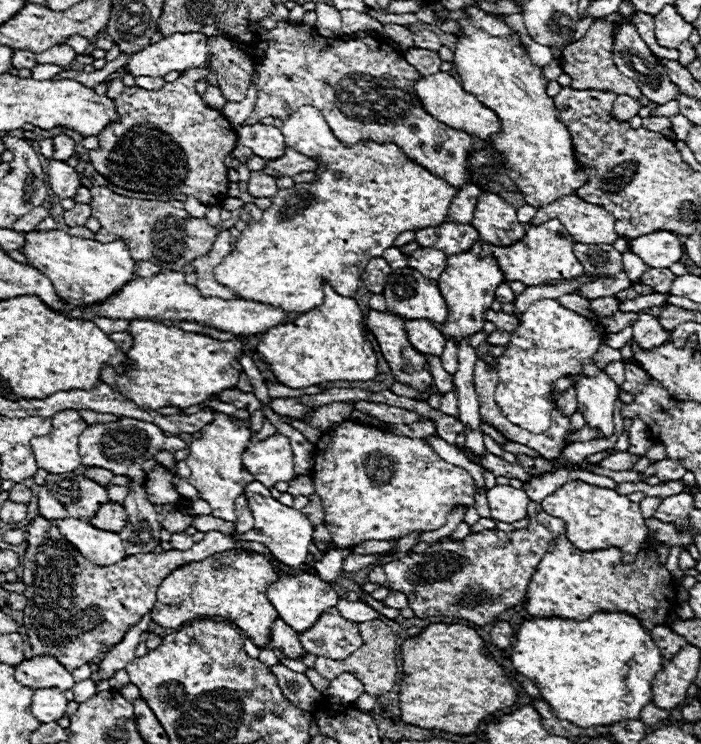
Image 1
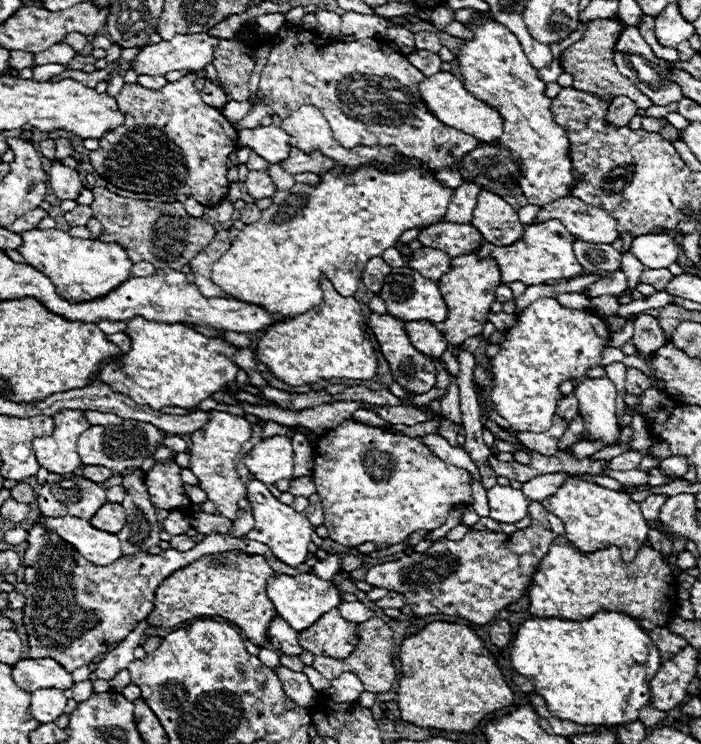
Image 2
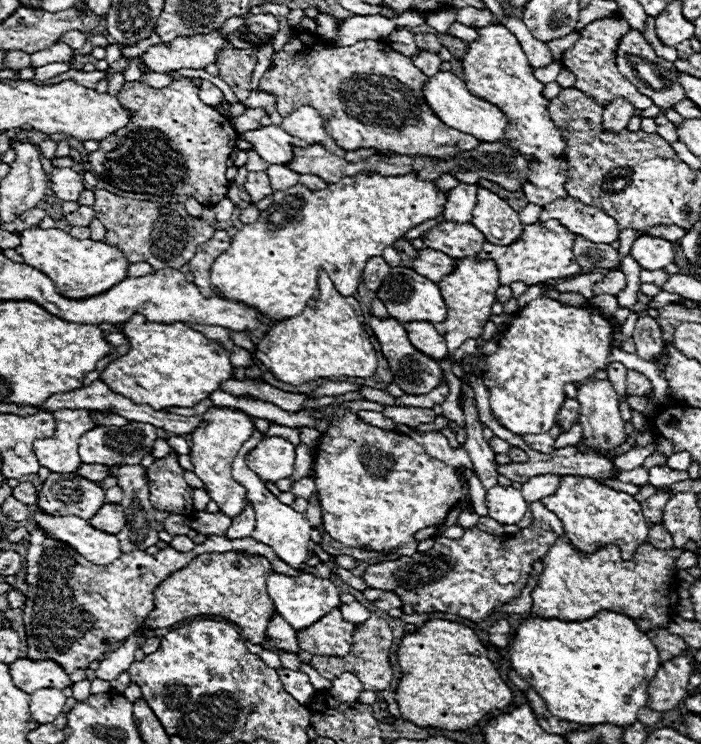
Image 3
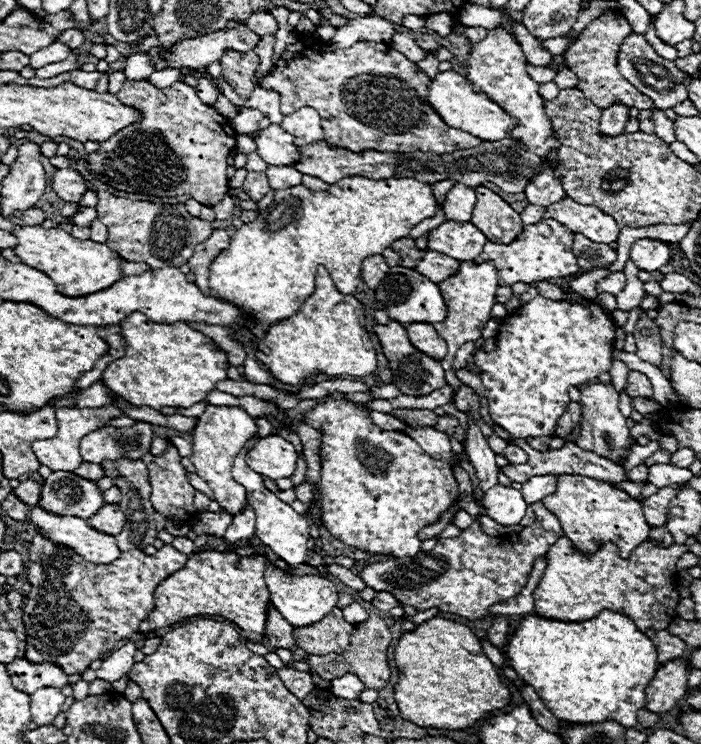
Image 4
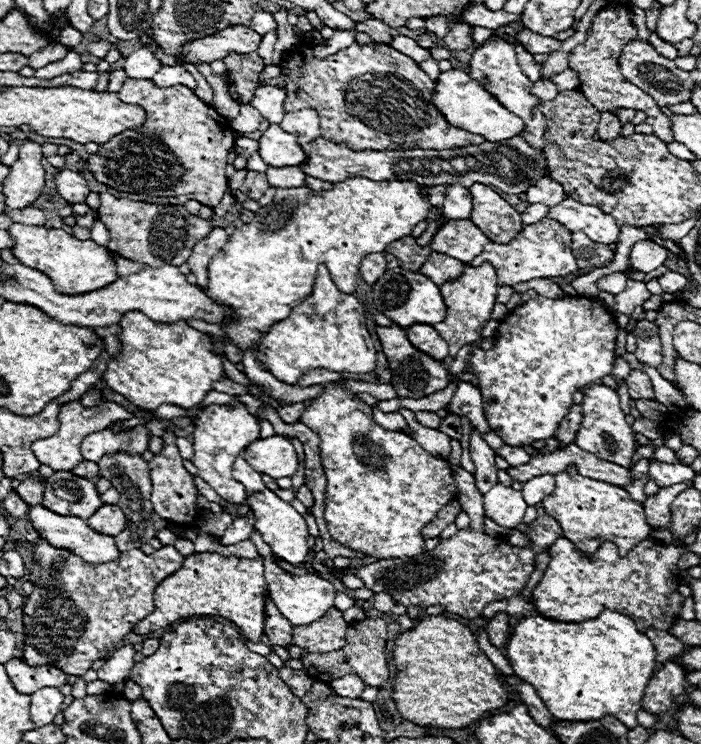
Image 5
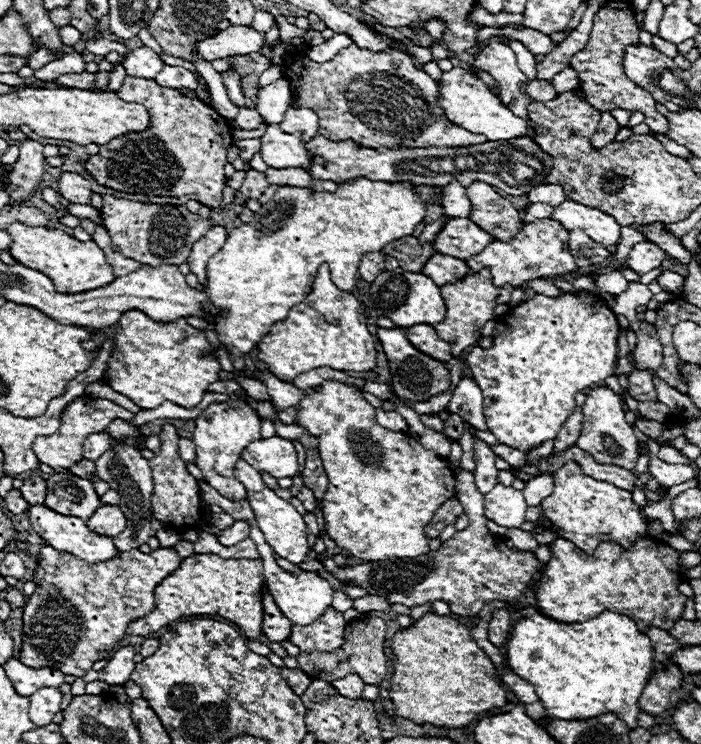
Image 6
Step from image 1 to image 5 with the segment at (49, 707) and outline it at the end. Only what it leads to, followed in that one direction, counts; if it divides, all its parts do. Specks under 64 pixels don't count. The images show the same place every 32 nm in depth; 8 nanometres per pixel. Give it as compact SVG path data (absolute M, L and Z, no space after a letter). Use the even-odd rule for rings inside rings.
M40 688L36 690L30 702L30 718L36 726L46 726L52 724L54 716L60 712L60 704L64 702L64 696L60 694L58 688Z

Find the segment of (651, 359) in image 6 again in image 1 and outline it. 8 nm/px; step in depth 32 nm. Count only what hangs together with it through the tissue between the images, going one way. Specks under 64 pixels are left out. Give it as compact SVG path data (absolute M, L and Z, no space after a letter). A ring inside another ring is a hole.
M640 312L638 320L634 322L634 340L642 348L656 348L670 340L670 332L660 326L658 318Z

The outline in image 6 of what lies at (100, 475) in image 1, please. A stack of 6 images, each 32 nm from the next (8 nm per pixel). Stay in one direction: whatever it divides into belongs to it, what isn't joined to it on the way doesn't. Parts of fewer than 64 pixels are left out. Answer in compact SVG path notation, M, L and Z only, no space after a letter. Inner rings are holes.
M80 460L80 464L74 464L70 468L70 472L80 476L80 478L90 478L92 472L96 472L96 464L92 460Z

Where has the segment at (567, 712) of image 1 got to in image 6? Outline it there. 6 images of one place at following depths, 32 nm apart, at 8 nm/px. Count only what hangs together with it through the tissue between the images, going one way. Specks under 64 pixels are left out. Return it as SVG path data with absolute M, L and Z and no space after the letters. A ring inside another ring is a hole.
M604 610L592 620L580 624L564 624L556 622L540 612L532 612L522 618L510 632L508 642L504 646L504 654L508 658L510 668L524 680L528 680L544 708L552 718L558 720L588 720L602 716L604 712L616 712L620 720L628 724L628 728L636 728L636 716L640 712L640 696L644 686L648 684L654 670L654 652L646 634L638 632L636 624L622 614Z

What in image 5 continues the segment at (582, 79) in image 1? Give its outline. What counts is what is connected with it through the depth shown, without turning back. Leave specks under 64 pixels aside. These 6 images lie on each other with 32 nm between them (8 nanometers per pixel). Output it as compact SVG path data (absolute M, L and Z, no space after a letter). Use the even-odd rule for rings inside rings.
M612 4L606 10L598 12L598 16L594 16L592 26L586 34L586 40L574 48L574 72L580 78L580 92L596 106L600 108L600 112L608 110L608 108L634 108L634 110L644 110L648 112L648 122L654 128L654 134L664 140L664 142L672 142L672 128L670 128L670 118L660 112L660 108L656 106L656 102L644 94L640 88L636 88L632 82L628 82L622 74L620 74L620 52L622 46L636 36L636 30L628 18L628 10L622 4Z

